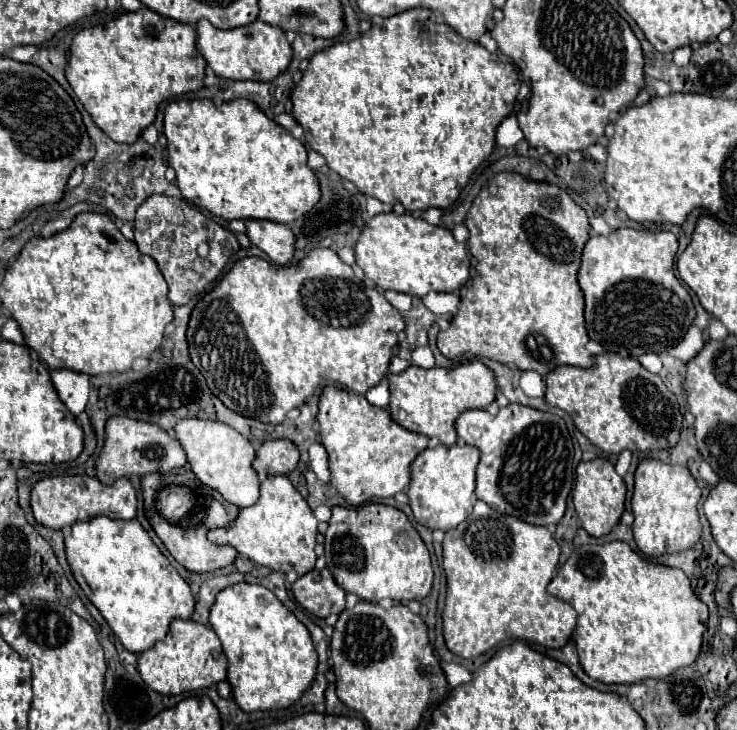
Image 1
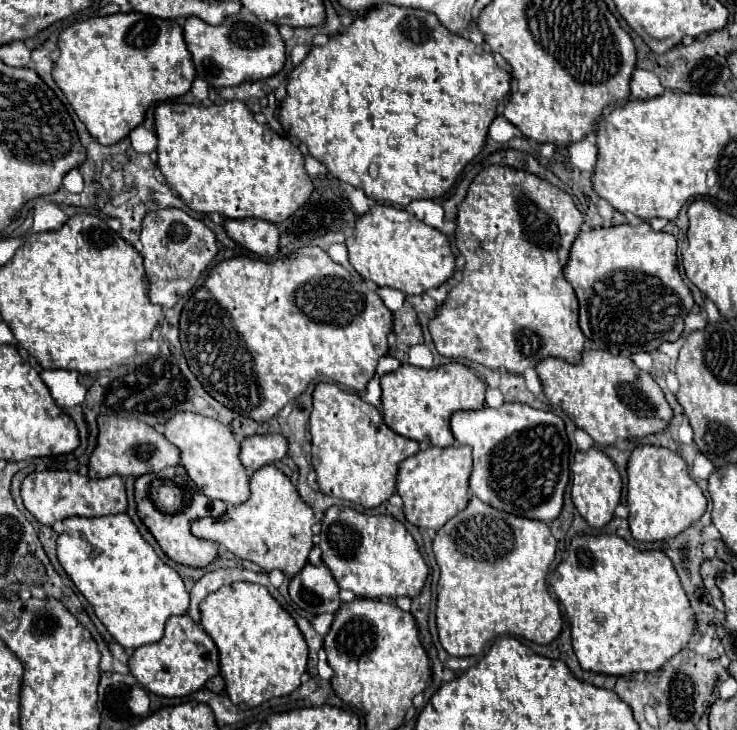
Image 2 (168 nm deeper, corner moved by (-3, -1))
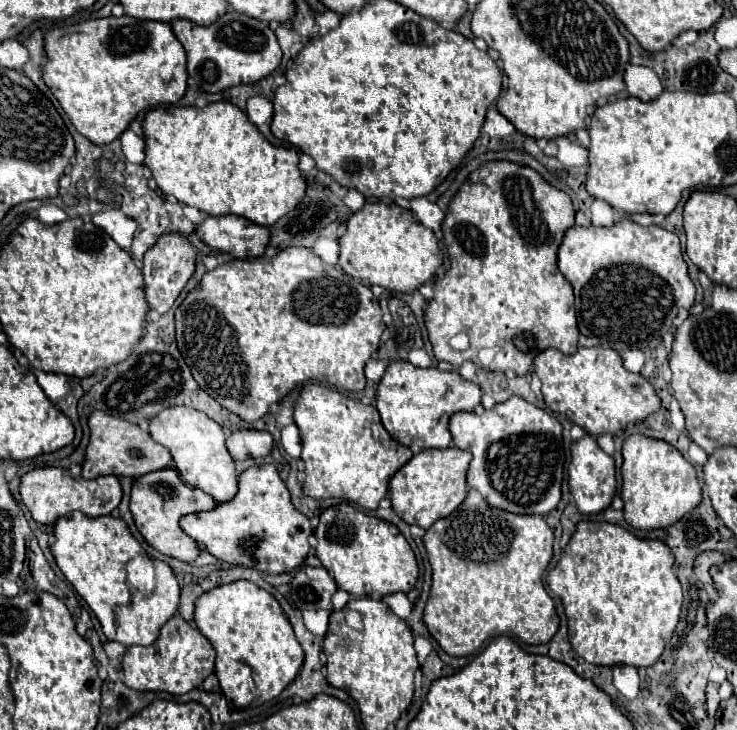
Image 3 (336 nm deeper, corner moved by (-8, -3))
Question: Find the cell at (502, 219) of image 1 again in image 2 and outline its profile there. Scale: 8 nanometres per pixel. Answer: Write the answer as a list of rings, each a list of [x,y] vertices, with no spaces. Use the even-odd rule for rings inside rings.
[[[503,164],[481,170],[469,186],[467,198],[459,204],[457,214],[455,244],[467,260],[463,280],[451,288],[447,302],[429,322],[437,352],[515,374],[535,368],[545,358],[579,362],[585,336],[579,328],[579,302],[575,300],[575,290],[563,276],[563,268],[567,266],[569,248],[581,232],[583,222],[583,214],[577,210],[573,198],[547,180]]]

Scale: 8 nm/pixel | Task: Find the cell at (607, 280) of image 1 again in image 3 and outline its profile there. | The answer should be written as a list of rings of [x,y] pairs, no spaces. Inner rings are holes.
[[[620,220],[612,226],[570,226],[558,248],[558,268],[574,288],[580,334],[594,336],[602,346],[618,352],[628,348],[656,348],[668,326],[672,326],[678,310],[688,310],[696,296],[696,288],[680,252],[678,236],[660,226],[642,228],[632,220]]]

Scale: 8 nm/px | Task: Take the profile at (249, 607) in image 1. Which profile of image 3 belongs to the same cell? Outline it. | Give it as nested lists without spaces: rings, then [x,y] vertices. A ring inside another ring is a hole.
[[[248,580],[222,584],[196,600],[196,628],[216,650],[216,668],[222,694],[234,706],[262,704],[276,698],[298,674],[304,654],[278,600]]]

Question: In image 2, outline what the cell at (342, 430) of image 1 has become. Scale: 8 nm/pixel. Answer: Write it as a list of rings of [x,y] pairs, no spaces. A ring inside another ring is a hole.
[[[319,382],[313,392],[309,432],[313,436],[311,462],[321,492],[363,508],[387,502],[397,490],[399,464],[419,452],[419,442],[399,436],[383,424],[379,408],[331,382]]]

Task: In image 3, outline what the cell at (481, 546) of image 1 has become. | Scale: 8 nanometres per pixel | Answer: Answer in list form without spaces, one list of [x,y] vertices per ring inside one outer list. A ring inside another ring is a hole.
[[[468,490],[466,500],[454,514],[434,522],[424,534],[424,548],[432,566],[432,588],[424,608],[424,624],[430,636],[450,656],[470,656],[492,636],[508,634],[526,644],[546,644],[558,630],[560,620],[554,602],[544,590],[542,574],[552,558],[554,534],[542,516],[522,516],[490,506],[476,490]]]

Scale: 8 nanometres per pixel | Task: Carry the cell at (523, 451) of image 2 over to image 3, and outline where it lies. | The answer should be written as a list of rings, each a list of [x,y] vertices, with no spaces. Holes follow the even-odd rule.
[[[512,396],[490,410],[452,414],[448,430],[454,446],[472,454],[466,476],[468,486],[478,490],[490,506],[540,516],[556,508],[560,502],[564,448],[562,426],[554,416],[520,396]]]

